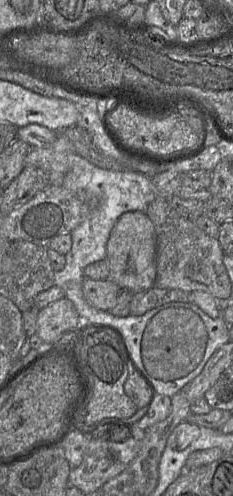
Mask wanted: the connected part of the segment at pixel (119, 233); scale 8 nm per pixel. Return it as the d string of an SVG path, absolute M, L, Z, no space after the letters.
M144 212L122 214L115 223L107 242L106 259L110 273L108 280L132 294L148 290L156 279L156 231L152 220Z

